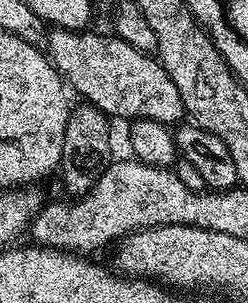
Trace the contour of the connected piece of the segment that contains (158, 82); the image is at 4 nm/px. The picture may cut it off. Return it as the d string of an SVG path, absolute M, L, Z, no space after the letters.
M53 27L47 33L47 56L66 86L81 96L78 98L97 106L110 119L155 119L170 127L186 120L179 87L171 83L171 75L167 75L156 56L135 51L131 43L123 43L116 35L104 37L89 32Z

